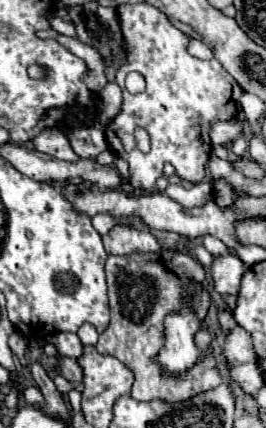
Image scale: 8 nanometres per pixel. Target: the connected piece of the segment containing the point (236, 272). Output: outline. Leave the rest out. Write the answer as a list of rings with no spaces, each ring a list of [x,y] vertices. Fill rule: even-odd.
[[[210,236],[204,238],[204,248],[214,258],[214,262],[210,266],[214,290],[218,294],[234,294],[236,296],[238,294],[238,286],[240,286],[240,278],[246,272],[246,268],[242,266],[242,260],[238,256],[230,254],[224,244],[216,244],[212,248],[212,238]]]

